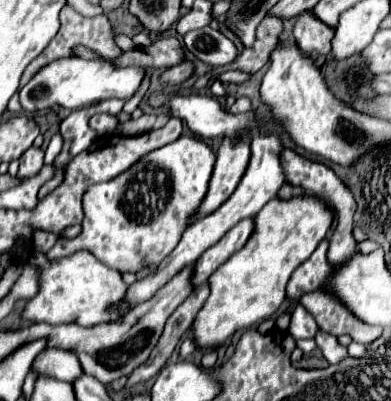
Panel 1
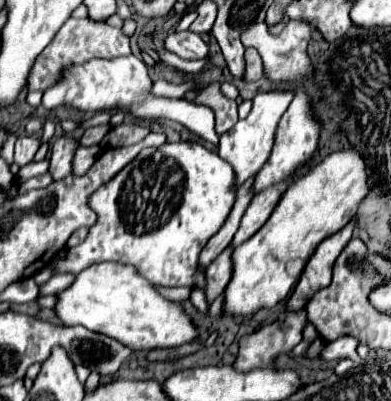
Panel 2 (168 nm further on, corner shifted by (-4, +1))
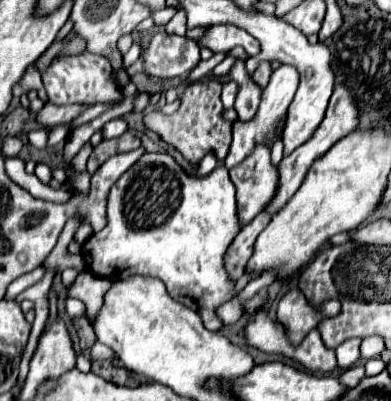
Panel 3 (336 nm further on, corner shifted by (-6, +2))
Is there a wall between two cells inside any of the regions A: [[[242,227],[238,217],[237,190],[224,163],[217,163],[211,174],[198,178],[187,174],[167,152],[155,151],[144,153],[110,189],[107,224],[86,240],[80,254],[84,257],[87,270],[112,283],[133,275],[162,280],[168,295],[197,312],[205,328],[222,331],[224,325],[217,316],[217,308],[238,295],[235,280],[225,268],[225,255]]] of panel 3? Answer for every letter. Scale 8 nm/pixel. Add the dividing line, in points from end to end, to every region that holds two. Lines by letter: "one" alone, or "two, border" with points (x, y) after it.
A: one

